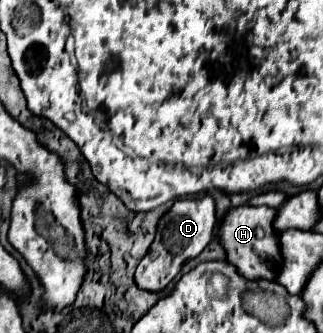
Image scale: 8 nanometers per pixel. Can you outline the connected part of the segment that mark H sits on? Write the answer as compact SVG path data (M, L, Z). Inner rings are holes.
M237 207L231 209L221 225L219 237L223 241L223 247L227 251L227 261L233 263L249 281L275 281L281 265L281 243L279 233L273 227L273 221L277 217L277 209L273 207Z

